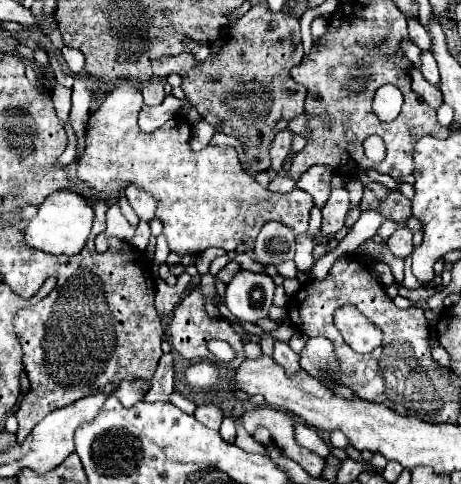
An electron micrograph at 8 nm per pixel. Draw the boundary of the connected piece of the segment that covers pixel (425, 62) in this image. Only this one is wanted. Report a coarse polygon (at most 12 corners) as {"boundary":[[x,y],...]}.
{"boundary":[[431,51],[421,53],[421,73],[431,83],[439,83],[437,63]]}

